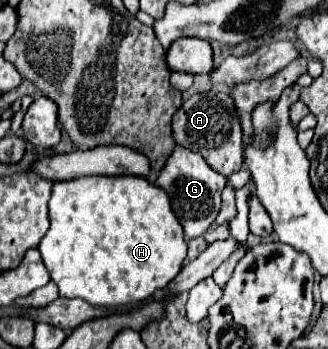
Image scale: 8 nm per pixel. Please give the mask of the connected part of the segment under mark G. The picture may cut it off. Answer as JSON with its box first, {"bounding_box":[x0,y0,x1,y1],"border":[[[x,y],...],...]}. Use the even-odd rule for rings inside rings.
{"bounding_box":[155,145,227,239],"border":[[[175,145],[173,153],[165,161],[159,177],[155,179],[155,185],[165,189],[165,193],[169,195],[169,201],[171,201],[171,209],[185,229],[185,237],[193,239],[193,237],[203,235],[213,225],[213,221],[219,213],[221,191],[227,185],[227,177],[213,171],[199,153],[193,153],[191,149],[187,149],[183,145]]]}

